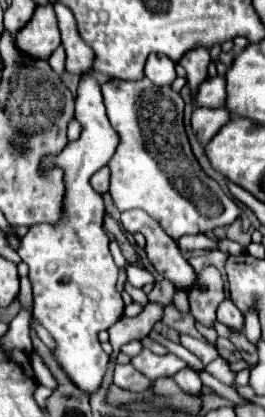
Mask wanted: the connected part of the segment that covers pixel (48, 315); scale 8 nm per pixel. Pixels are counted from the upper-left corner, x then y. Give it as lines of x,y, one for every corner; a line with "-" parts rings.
90,74
80,76
78,92
76,92
76,120
82,126
82,134
76,142
70,142
62,154
58,154
58,162
64,168
64,178
66,178
66,208
68,208
68,218
58,222
58,226
50,224
36,224
32,226
22,238
18,246
18,256
22,262
28,264
30,268
30,282
34,290
34,318
38,324
42,324
56,340
58,348
54,350
56,360
60,366
66,370
66,374
72,378
76,386
80,386
84,392
94,392
102,376
106,372
108,364
108,354
94,352
94,344
100,346
98,342
98,332
110,328
116,320
122,318
124,312
124,302
120,292
116,290
116,280
118,280
118,266
114,264
110,250
108,250
108,234
104,232
104,202
102,196
94,192
90,186
90,176
98,172
102,166
110,162
110,154
114,154
114,146
118,146
118,134
114,134
114,128
110,126
102,102
102,90
96,78

